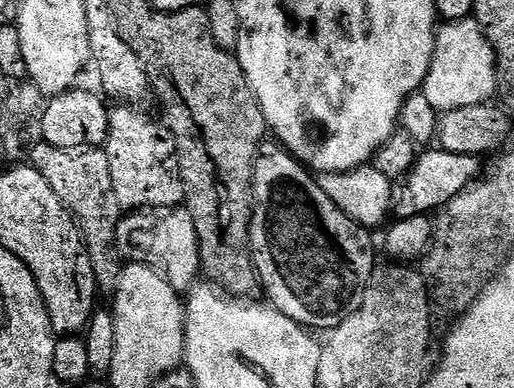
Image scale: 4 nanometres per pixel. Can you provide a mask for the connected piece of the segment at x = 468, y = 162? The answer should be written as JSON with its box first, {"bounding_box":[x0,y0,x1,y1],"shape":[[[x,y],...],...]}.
{"bounding_box":[392,148,483,220],"shape":[[[441,148],[423,150],[426,151],[423,154],[421,151],[415,157],[413,168],[410,169],[397,191],[392,207],[392,214],[395,219],[398,217],[418,220],[421,219],[418,218],[421,214],[433,215],[446,207],[454,197],[463,194],[469,186],[474,185],[483,173],[483,163],[472,155],[456,155]]]}

